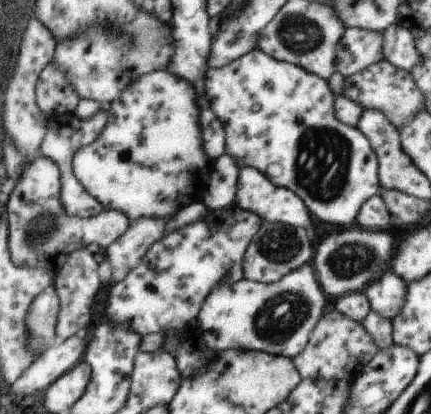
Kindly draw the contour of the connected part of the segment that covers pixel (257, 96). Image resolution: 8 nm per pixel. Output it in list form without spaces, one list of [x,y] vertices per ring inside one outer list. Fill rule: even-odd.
[[[255,48],[223,68],[207,70],[205,84],[207,96],[213,102],[211,108],[217,112],[225,128],[225,154],[235,156],[239,168],[257,168],[271,180],[271,184],[295,192],[311,212],[311,220],[321,230],[345,230],[355,226],[359,208],[381,190],[379,160],[367,136],[335,116],[335,94],[327,80],[301,66],[275,60]]]

